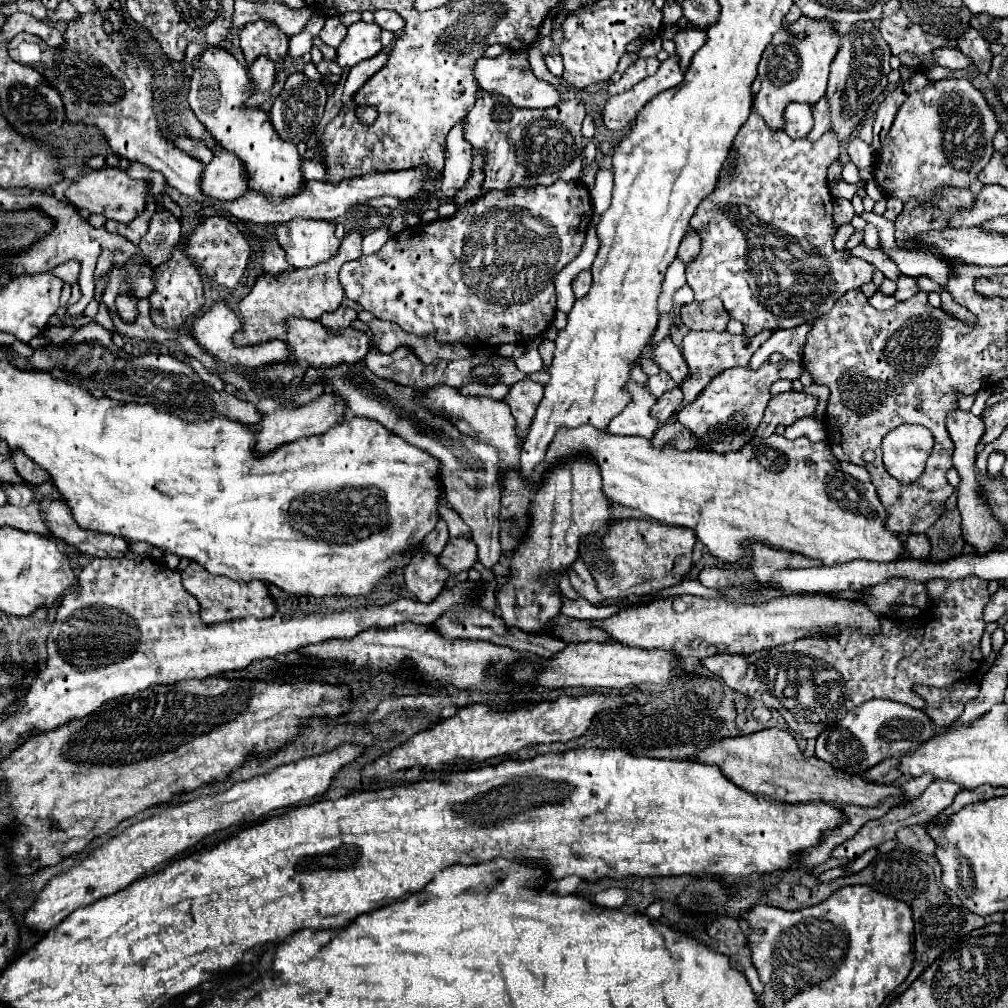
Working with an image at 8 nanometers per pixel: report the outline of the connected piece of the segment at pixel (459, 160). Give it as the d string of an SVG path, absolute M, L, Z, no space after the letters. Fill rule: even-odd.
M462 123L454 125L446 141L446 167L440 183L440 193L452 199L462 191L472 175L472 147L464 141Z

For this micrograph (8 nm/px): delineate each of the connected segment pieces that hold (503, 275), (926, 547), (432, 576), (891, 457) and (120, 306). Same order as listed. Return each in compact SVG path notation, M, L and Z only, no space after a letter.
M556 181L550 187L532 187L532 189L510 189L510 191L488 191L486 195L474 199L468 207L458 211L450 219L438 219L434 223L418 223L414 227L406 227L398 235L390 237L386 245L376 251L374 255L362 255L356 261L348 261L340 269L340 283L348 299L362 305L364 311L370 311L378 319L392 321L400 325L408 333L416 333L418 337L434 337L442 345L468 345L470 349L484 349L484 347L498 347L504 343L514 345L528 345L534 339L542 339L544 331L554 321L556 313L556 275L580 253L580 247L584 243L588 225L592 219L592 201L590 191L582 181Z
M912 533L906 539L906 547L910 550L910 556L915 559L926 560L930 555L932 543L924 533Z
M416 553L404 569L406 585L420 603L434 601L444 591L448 577L450 573L438 565L438 557L424 553Z
M900 425L882 441L884 465L892 477L908 485L922 475L932 447L934 439L928 429L920 425Z
M128 295L117 297L117 311L120 313L122 321L126 321L126 323L132 323L132 321L134 321L134 317L138 315L138 309L136 309L136 301L138 301L138 299L134 299L134 297L128 297Z

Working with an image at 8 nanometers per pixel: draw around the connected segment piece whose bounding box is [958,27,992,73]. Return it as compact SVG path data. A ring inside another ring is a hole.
M968 29L968 33L964 33L958 41L958 49L968 55L972 59L972 65L980 71L980 73L988 73L990 71L990 63L992 63L992 53L988 47L988 41L976 31L976 29Z

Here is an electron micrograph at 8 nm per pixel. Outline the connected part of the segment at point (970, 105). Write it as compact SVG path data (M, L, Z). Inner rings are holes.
M942 79L928 83L924 89L908 95L904 105L900 107L888 137L884 139L880 153L874 161L874 179L886 197L898 197L902 203L906 201L936 201L944 187L968 189L976 179L984 165L990 161L994 147L992 137L998 131L998 121L992 109L988 107L984 95L966 79Z

